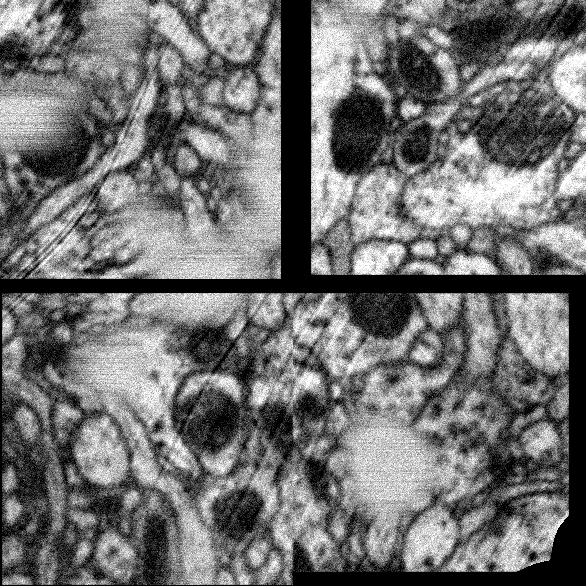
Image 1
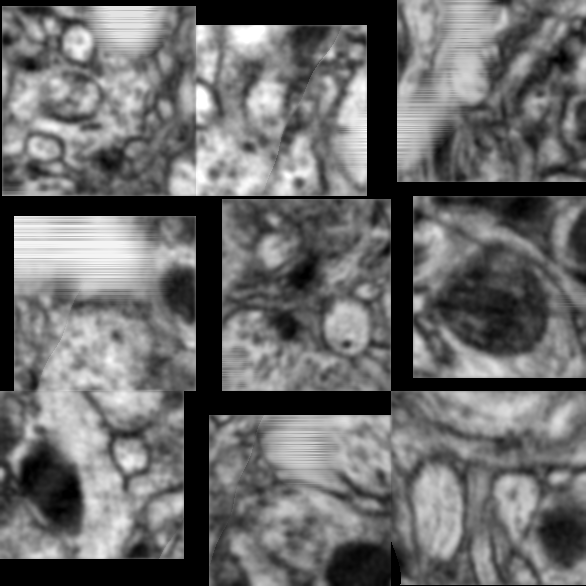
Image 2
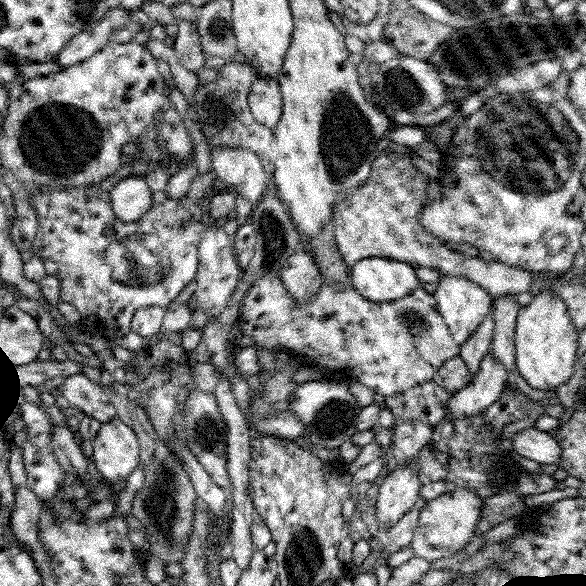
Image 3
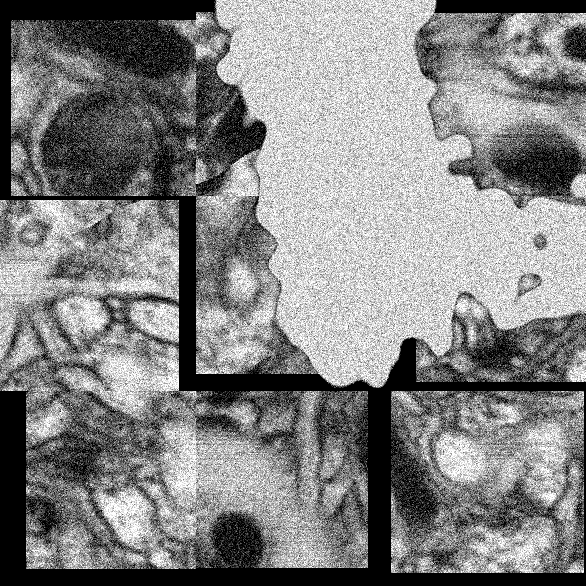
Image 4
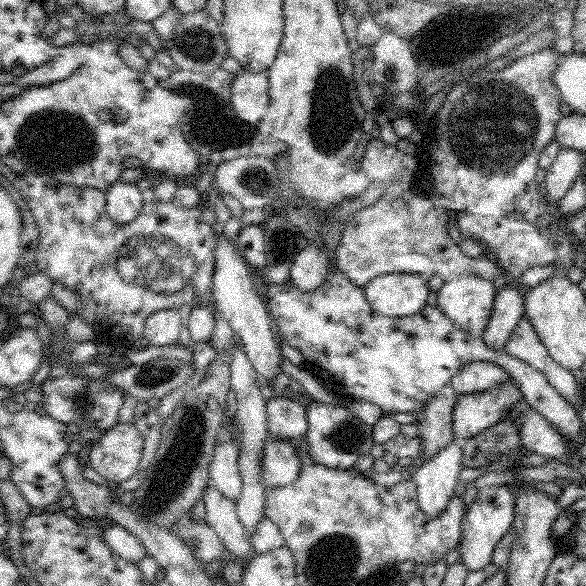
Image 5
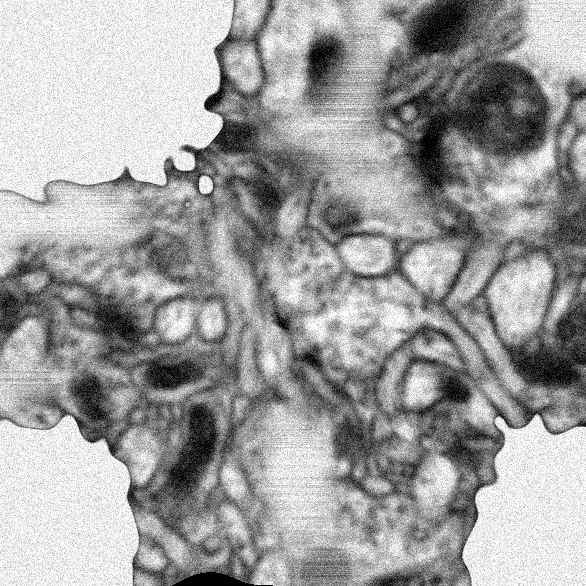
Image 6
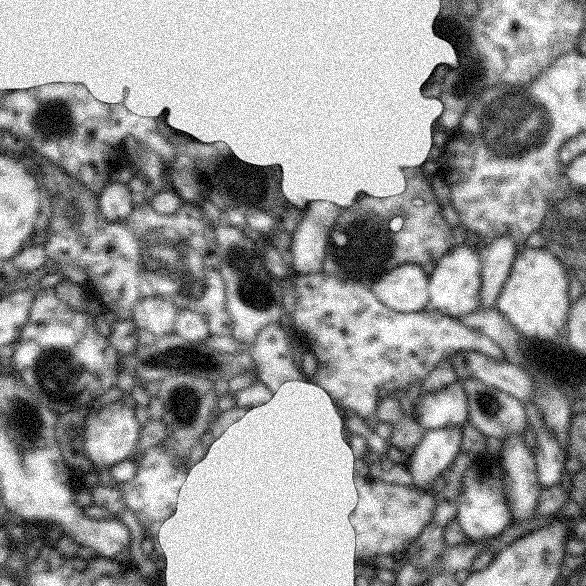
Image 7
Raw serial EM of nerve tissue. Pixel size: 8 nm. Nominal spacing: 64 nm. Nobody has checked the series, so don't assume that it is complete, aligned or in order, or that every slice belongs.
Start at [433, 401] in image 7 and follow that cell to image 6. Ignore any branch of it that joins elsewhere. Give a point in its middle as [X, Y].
[424, 384]

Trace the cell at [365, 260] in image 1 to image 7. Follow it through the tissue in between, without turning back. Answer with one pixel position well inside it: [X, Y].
[406, 290]

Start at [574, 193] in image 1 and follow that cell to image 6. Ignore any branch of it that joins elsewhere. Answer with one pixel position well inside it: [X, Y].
[583, 158]

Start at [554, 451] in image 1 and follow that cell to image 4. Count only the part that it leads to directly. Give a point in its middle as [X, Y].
[48, 421]

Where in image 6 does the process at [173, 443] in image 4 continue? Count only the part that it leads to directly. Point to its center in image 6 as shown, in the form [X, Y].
[389, 392]

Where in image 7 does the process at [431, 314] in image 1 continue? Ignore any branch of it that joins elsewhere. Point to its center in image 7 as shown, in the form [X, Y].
[455, 286]

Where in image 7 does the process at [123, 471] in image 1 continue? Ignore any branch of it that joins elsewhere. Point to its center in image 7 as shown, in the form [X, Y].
[111, 431]

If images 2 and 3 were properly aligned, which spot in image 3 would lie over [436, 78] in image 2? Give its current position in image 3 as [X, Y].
[153, 458]

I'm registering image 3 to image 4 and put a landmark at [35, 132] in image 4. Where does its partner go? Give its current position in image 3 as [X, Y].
[585, 129]

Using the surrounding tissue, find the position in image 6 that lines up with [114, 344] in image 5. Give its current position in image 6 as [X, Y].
[119, 337]

